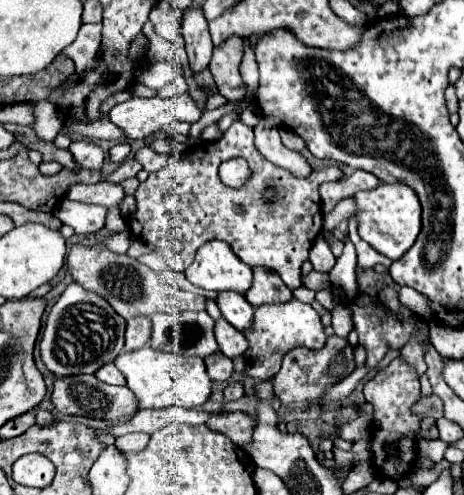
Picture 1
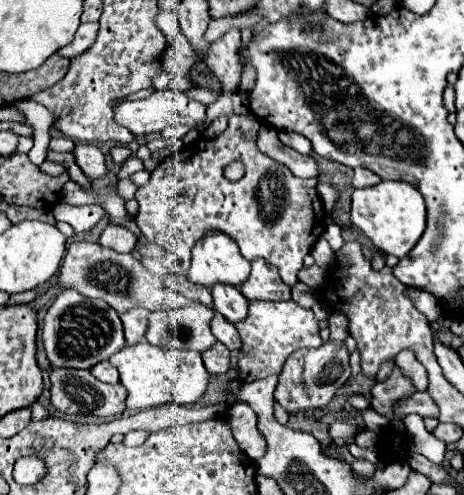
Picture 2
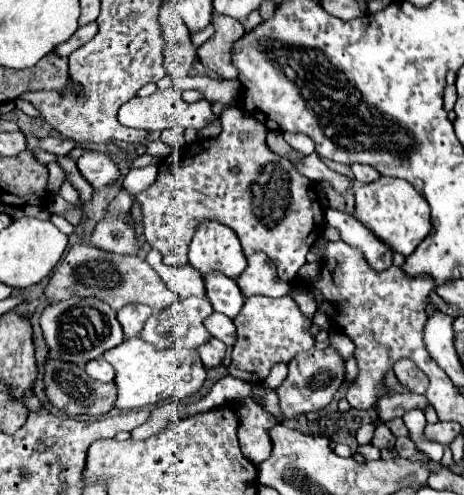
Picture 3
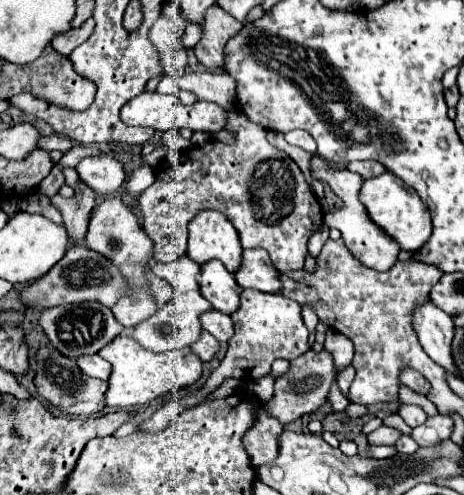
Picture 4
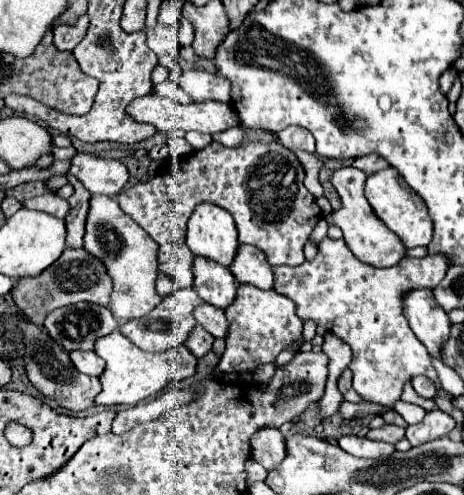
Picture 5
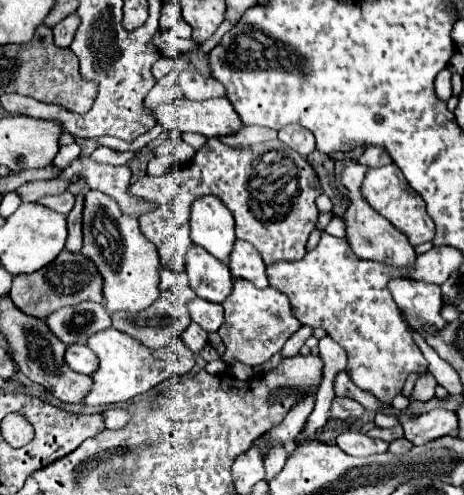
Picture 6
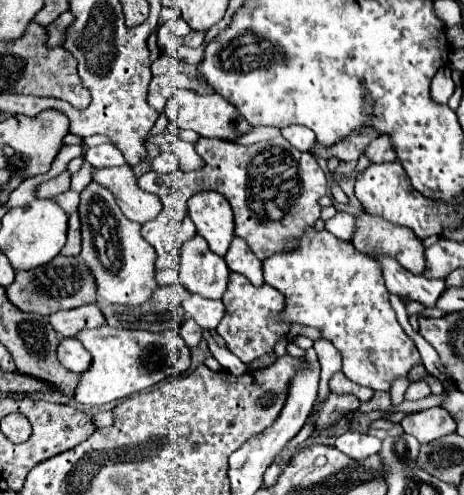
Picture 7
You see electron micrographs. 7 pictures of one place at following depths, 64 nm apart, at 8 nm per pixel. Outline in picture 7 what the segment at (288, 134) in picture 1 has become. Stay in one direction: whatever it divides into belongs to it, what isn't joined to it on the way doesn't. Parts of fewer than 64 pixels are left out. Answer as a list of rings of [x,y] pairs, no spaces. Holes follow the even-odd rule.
[[[286,126],[286,128],[282,128],[280,130],[282,132],[282,136],[294,146],[294,148],[298,148],[300,152],[310,152],[314,146],[312,144],[316,144],[316,140],[314,140],[314,132],[310,130],[310,128],[306,128],[306,126]]]

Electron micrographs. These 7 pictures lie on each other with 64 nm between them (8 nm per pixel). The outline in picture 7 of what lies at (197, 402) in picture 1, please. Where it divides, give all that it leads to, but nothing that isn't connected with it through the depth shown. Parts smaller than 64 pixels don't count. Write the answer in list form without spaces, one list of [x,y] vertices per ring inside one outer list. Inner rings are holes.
[[[100,326],[78,336],[84,342],[84,348],[92,354],[92,368],[82,374],[80,388],[76,388],[76,400],[86,406],[102,406],[114,400],[130,398],[164,378],[184,374],[190,368],[190,350],[180,340],[178,332],[140,332]]]

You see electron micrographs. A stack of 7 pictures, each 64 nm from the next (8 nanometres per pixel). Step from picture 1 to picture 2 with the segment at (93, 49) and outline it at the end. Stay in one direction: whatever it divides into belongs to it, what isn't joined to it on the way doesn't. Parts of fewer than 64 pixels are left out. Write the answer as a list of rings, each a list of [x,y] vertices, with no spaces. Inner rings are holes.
[[[80,24],[74,40],[68,46],[60,48],[58,54],[64,58],[76,58],[96,42],[96,36],[98,36],[98,24]]]

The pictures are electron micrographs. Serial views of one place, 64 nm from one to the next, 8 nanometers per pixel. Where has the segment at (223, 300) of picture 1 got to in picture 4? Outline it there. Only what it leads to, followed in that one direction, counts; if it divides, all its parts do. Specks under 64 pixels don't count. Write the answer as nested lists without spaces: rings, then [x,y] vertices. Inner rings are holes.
[[[208,262],[200,272],[200,292],[214,310],[232,314],[240,306],[242,288],[220,262]]]

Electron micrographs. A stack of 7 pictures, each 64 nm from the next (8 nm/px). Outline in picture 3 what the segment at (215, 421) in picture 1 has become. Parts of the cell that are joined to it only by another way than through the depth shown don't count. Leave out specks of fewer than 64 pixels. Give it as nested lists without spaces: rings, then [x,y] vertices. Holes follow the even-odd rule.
[[[242,400],[236,404],[238,416],[238,442],[254,464],[260,464],[272,452],[272,442],[268,440],[268,428],[276,424],[274,416],[270,416],[264,408],[260,408],[254,400]]]

